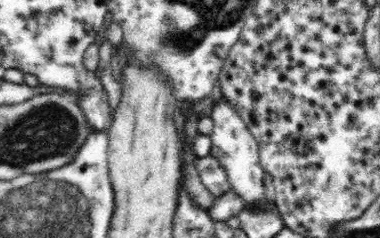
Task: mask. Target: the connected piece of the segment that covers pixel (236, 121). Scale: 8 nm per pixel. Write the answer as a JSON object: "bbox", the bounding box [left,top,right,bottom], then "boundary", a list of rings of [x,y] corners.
{"bbox":[210,97,274,206],"boundary":[[[222,97],[212,108],[211,118],[213,120],[213,132],[211,134],[212,148],[210,156],[217,158],[220,164],[226,170],[231,190],[242,196],[245,206],[266,206],[274,204],[268,200],[265,194],[265,185],[263,182],[265,171],[259,161],[259,146],[250,134],[248,125],[244,119],[238,115],[238,111],[230,105],[226,97]]]}

